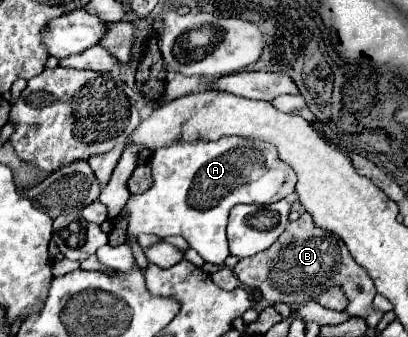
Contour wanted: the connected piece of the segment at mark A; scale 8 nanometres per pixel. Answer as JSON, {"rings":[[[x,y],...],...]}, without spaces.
{"rings":[[[220,137],[216,141],[208,141],[208,139],[196,139],[194,143],[178,141],[172,147],[156,149],[152,157],[152,179],[154,179],[152,187],[140,195],[130,195],[130,199],[120,211],[120,215],[124,215],[128,221],[126,243],[114,249],[96,251],[96,257],[100,263],[112,269],[118,269],[122,273],[130,273],[136,265],[132,243],[138,239],[140,233],[156,233],[160,239],[170,237],[170,235],[180,235],[188,241],[192,249],[200,253],[204,261],[224,265],[226,257],[230,255],[228,243],[226,243],[226,223],[228,223],[230,209],[238,203],[268,205],[268,203],[288,197],[290,193],[294,193],[296,173],[292,171],[290,165],[278,159],[276,147],[272,147],[266,141],[246,139],[246,137]]]}

